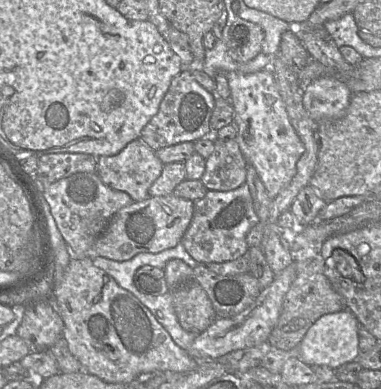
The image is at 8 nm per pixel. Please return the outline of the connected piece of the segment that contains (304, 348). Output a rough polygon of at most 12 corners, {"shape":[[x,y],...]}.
{"shape":[[348,308],[321,316],[298,358],[333,370],[359,355],[358,319]]}

